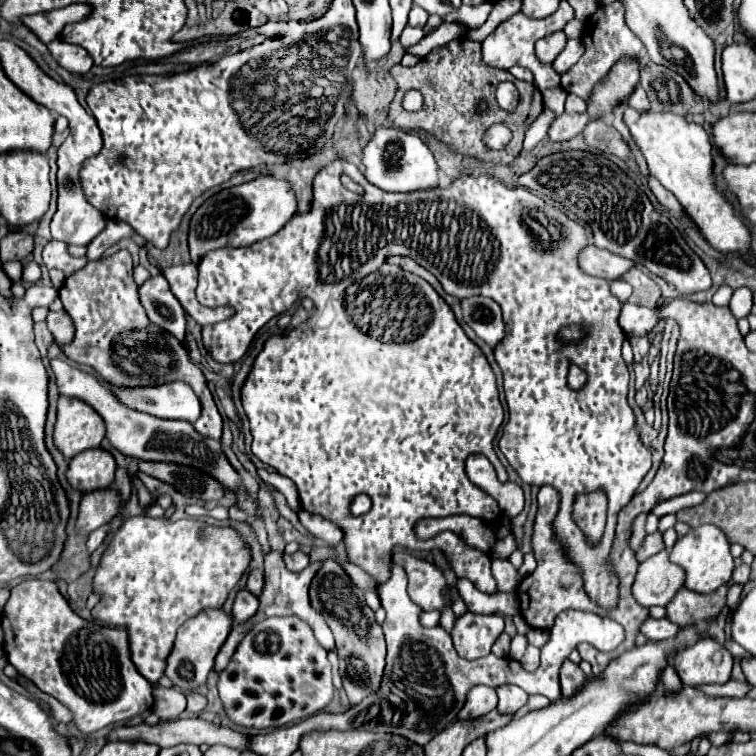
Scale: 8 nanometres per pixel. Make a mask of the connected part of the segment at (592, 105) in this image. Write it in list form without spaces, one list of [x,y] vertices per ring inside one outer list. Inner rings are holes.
[[[624,56],[620,58],[610,74],[594,86],[594,94],[588,100],[588,114],[592,118],[602,118],[612,112],[612,108],[626,100],[628,94],[636,88],[638,84],[638,58]]]

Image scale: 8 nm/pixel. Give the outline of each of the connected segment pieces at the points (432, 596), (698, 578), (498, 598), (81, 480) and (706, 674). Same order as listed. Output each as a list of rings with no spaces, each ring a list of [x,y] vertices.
[[[394,552],[394,564],[404,566],[408,574],[408,594],[424,610],[442,610],[446,600],[442,598],[442,588],[446,586],[444,572],[426,560],[416,560],[408,552]]]
[[[698,526],[698,528],[692,528],[686,536],[678,538],[670,552],[670,562],[678,564],[686,572],[684,586],[698,594],[708,594],[708,592],[714,592],[718,586],[728,584],[734,570],[730,542],[726,540],[726,536],[722,536],[722,532],[716,526]]]
[[[464,578],[458,580],[456,584],[462,600],[466,602],[470,612],[476,614],[508,614],[514,616],[520,610],[520,600],[514,592],[506,594],[506,592],[496,592],[496,594],[484,594],[480,590],[476,590],[474,584],[466,582]]]
[[[92,448],[80,452],[70,460],[66,478],[74,490],[86,494],[98,488],[106,488],[114,480],[114,472],[116,472],[116,462],[112,454],[102,448]]]
[[[712,638],[698,640],[694,646],[678,652],[672,660],[684,686],[722,684],[730,680],[734,658],[732,654]]]

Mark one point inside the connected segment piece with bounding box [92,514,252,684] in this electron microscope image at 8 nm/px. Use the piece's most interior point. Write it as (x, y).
(156, 573)

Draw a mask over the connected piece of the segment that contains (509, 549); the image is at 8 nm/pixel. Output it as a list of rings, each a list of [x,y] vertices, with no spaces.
[[[511,532],[506,538],[497,540],[490,551],[491,558],[509,558],[517,548],[514,534]]]

